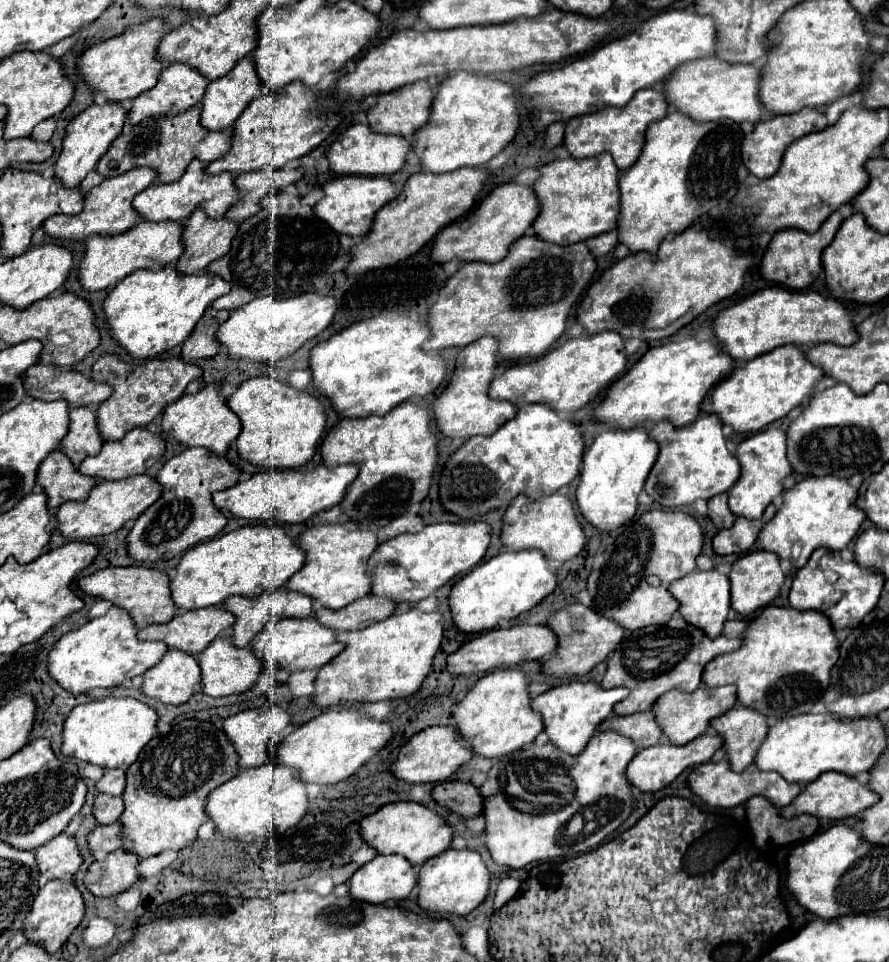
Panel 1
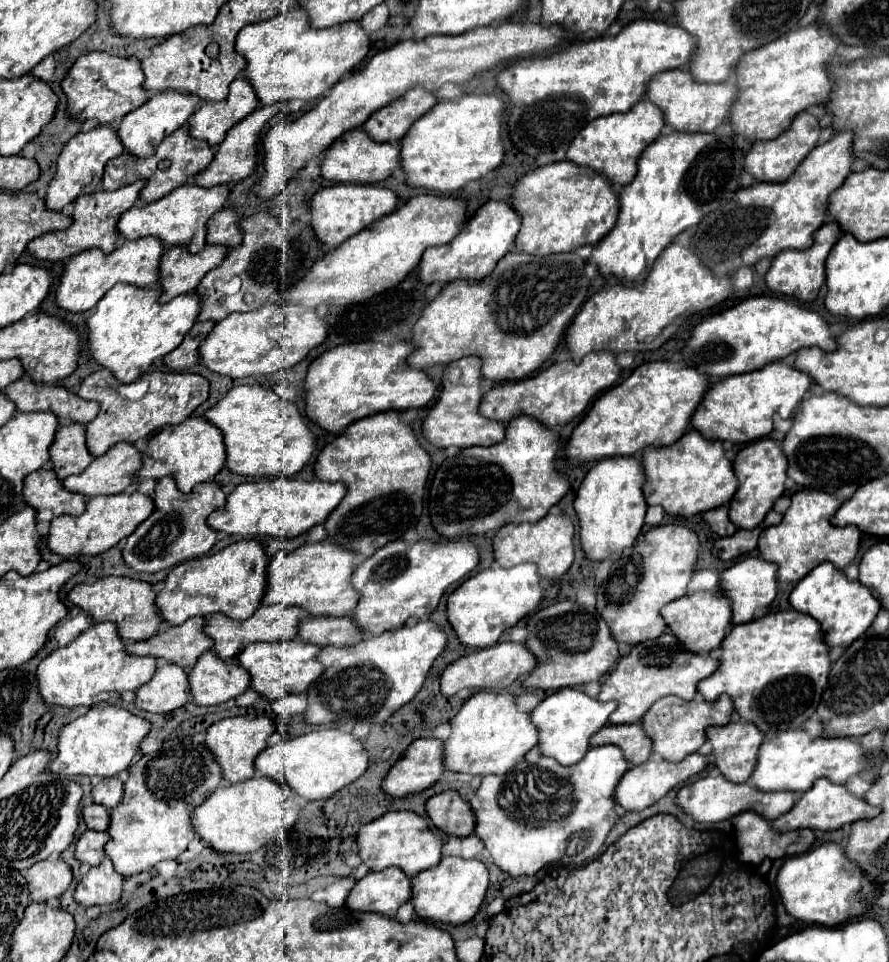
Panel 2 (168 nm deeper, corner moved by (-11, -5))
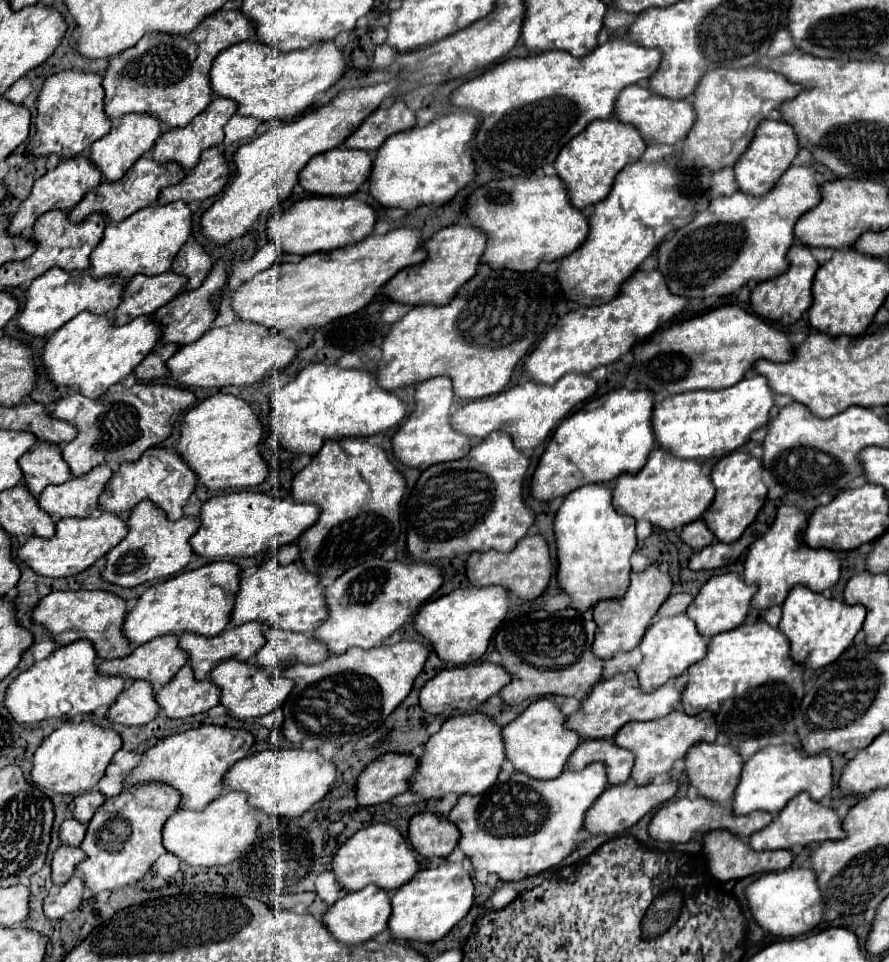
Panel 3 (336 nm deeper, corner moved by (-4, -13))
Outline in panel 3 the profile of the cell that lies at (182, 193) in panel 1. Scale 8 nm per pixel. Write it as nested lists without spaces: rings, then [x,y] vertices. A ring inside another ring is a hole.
[[[172,202],[166,206],[148,206],[142,208],[138,212],[134,212],[132,216],[128,216],[122,222],[112,222],[106,226],[102,242],[94,248],[92,256],[90,256],[90,276],[92,278],[114,278],[120,276],[124,280],[134,278],[136,274],[162,274],[170,270],[170,262],[174,260],[174,254],[178,254],[178,248],[188,240],[190,230],[192,230],[192,212],[188,208],[188,204],[184,202]]]

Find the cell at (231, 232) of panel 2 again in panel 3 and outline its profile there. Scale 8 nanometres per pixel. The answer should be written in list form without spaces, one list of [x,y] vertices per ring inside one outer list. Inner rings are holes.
[[[186,242],[180,248],[180,252],[174,256],[170,272],[188,278],[188,284],[184,286],[184,290],[194,290],[204,282],[204,278],[210,272],[210,266],[212,266],[210,254],[200,244]]]

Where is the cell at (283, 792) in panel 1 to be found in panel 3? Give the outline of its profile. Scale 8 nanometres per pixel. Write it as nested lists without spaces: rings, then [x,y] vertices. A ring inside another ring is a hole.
[[[224,792],[204,810],[176,810],[162,830],[164,848],[190,866],[222,866],[234,862],[254,840],[258,832],[258,810],[250,808],[246,794]]]

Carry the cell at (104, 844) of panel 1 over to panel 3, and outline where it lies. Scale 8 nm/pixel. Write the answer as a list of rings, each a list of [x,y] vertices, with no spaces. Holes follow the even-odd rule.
[[[60,846],[54,856],[52,856],[52,882],[56,886],[60,886],[62,882],[66,882],[72,874],[78,862],[84,860],[84,854],[80,848],[68,848],[68,846]]]

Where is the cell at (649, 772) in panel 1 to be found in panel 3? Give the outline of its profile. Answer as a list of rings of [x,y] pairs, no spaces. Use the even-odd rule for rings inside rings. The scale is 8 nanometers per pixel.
[[[672,780],[662,782],[662,784],[646,784],[646,786],[632,786],[632,788],[630,788],[630,784],[610,786],[594,802],[594,806],[590,806],[590,810],[586,812],[584,830],[588,834],[620,834],[620,832],[632,828],[642,816],[646,816],[652,808],[666,802],[674,794],[676,794],[676,782],[672,782]]]

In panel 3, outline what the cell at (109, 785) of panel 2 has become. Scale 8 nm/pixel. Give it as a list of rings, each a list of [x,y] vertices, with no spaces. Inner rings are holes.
[[[88,790],[88,792],[80,794],[78,798],[74,798],[74,802],[72,802],[72,816],[76,816],[78,822],[86,824],[86,822],[90,822],[90,818],[98,810],[98,806],[102,806],[102,802],[104,802],[104,796],[100,792]]]

